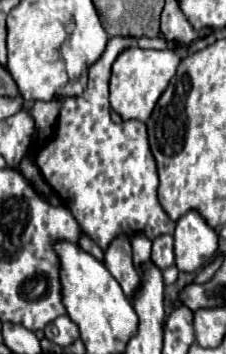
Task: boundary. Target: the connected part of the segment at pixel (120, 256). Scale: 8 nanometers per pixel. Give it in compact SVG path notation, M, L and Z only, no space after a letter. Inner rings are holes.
M119 235L111 241L109 249L103 251L103 263L119 281L127 299L131 299L135 289L139 287L139 275L131 259L131 241L127 235Z

